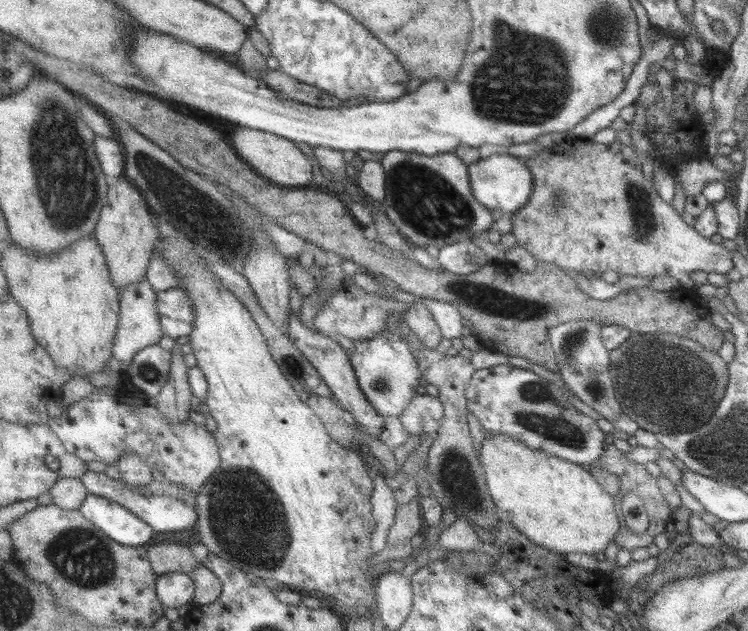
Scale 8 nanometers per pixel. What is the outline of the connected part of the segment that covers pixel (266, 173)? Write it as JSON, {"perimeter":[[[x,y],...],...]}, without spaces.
{"perimeter":[[[236,128],[232,134],[232,148],[251,168],[268,181],[283,187],[304,187],[313,179],[311,160],[302,154],[297,144],[276,134],[253,128]]]}

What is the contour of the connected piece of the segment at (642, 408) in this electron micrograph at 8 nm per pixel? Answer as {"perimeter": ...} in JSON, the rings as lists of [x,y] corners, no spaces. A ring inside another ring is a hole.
{"perimeter":[[[633,331],[628,341],[609,352],[609,356],[612,362],[609,370],[612,374],[616,398],[622,406],[622,413],[638,423],[640,429],[655,434],[659,432],[676,434],[700,429],[711,420],[729,382],[727,363],[718,353],[704,349],[689,337],[674,333],[644,334]]]}

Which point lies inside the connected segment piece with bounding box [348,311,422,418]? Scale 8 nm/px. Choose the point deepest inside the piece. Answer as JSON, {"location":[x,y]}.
{"location":[388,375]}

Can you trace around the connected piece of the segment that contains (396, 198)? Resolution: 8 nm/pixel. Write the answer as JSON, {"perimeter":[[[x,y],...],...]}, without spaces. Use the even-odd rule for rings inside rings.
{"perimeter":[[[392,150],[384,155],[381,163],[386,175],[385,197],[382,201],[386,216],[413,245],[426,248],[430,244],[436,244],[441,249],[444,245],[466,240],[473,235],[488,231],[495,224],[496,214],[474,198],[469,181],[468,165],[457,152],[427,155]]]}

